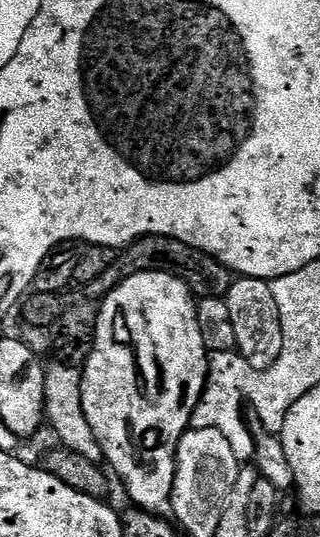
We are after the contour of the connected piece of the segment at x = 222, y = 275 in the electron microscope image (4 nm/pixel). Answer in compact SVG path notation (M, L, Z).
M148 235L148 237L139 237L126 246L116 256L113 264L105 267L105 271L101 271L101 275L97 275L97 279L93 279L93 283L86 285L86 296L92 302L102 302L103 298L108 293L112 293L125 279L142 273L173 275L177 279L181 279L181 283L185 283L196 298L226 297L233 280L231 270L226 269L217 259L213 259L213 255L209 255L189 243L181 243L181 239L173 239L165 235Z

